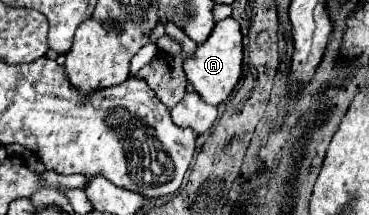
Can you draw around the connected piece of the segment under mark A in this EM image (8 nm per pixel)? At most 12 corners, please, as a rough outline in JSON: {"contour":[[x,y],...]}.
{"contour":[[228,17],[184,59],[184,73],[210,105],[242,73],[240,25]]}

